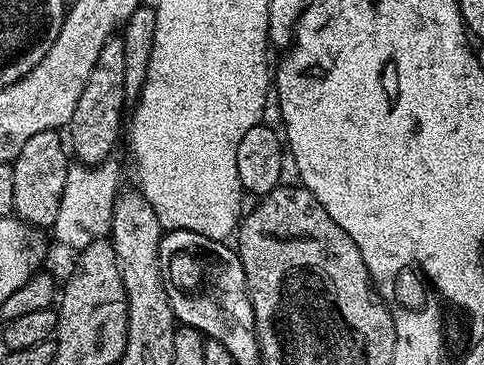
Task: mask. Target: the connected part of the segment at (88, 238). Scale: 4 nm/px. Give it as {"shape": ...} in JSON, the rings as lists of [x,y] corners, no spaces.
{"shape":[[[107,160],[100,166],[71,165],[68,180],[64,184],[64,196],[60,196],[60,208],[52,227],[62,246],[73,252],[81,252],[88,244],[102,240],[110,233],[110,221],[114,212],[114,199],[119,193],[118,181],[122,174],[114,160]]]}

